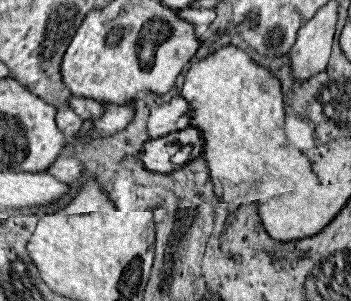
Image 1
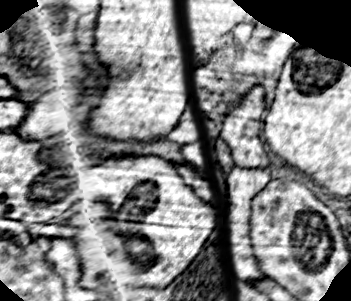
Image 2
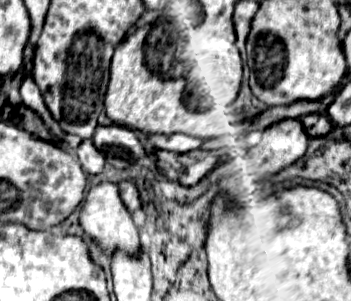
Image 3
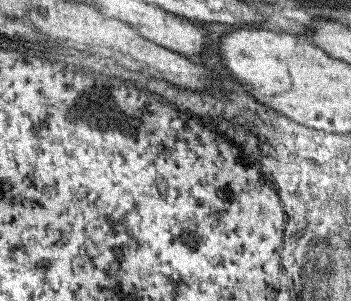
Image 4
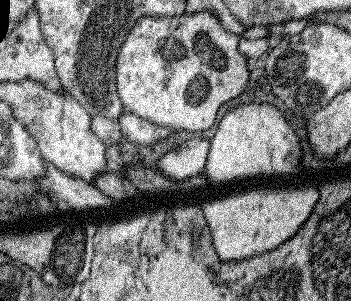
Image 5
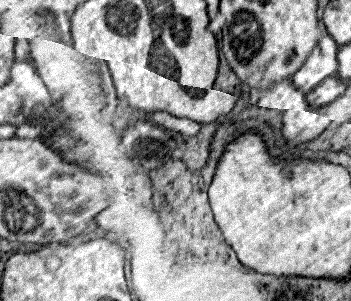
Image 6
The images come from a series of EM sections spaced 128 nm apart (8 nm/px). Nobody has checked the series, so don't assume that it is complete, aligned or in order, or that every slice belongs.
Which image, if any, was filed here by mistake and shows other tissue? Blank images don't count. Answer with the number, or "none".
4

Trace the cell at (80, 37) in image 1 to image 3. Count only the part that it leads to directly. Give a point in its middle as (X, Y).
(184, 69)

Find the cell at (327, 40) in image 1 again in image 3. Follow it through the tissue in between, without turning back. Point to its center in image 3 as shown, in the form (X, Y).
(282, 145)

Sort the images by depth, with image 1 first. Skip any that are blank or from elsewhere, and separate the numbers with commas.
1, 5, 2, 6, 3

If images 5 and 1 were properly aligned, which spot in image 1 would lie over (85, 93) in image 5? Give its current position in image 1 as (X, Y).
(44, 98)

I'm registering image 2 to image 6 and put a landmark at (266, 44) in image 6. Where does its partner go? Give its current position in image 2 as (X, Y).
(48, 158)

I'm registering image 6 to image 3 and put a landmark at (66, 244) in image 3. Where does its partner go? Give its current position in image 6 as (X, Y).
(88, 259)

